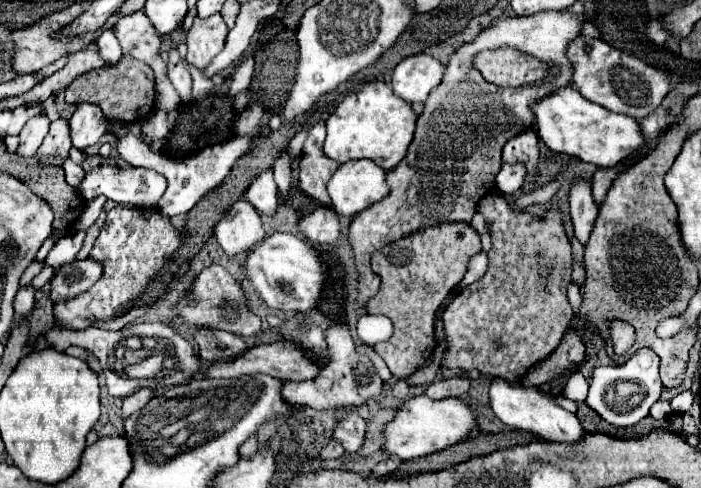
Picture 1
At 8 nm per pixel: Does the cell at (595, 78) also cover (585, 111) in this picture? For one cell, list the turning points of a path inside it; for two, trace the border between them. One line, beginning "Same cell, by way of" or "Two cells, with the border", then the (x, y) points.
Two cells, with the border (572, 84), (586, 100), (599, 104), (602, 108), (610, 110), (610, 112), (625, 114), (639, 121)

